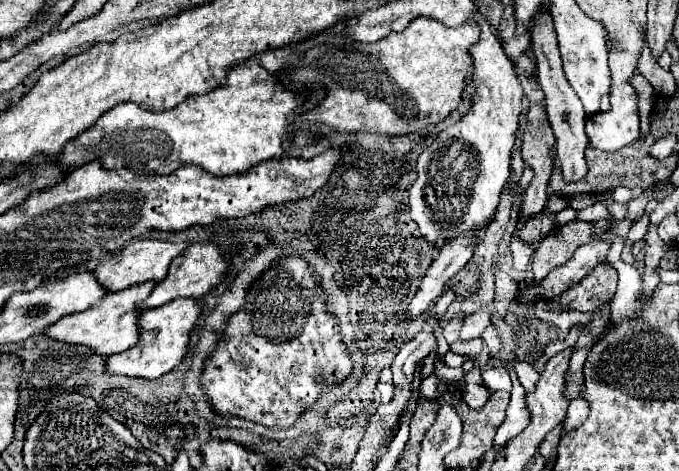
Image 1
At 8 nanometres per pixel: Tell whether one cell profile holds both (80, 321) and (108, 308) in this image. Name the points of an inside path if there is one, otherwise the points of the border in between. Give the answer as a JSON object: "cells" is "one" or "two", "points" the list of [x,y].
{"cells":"one","points":[[94,316]]}

